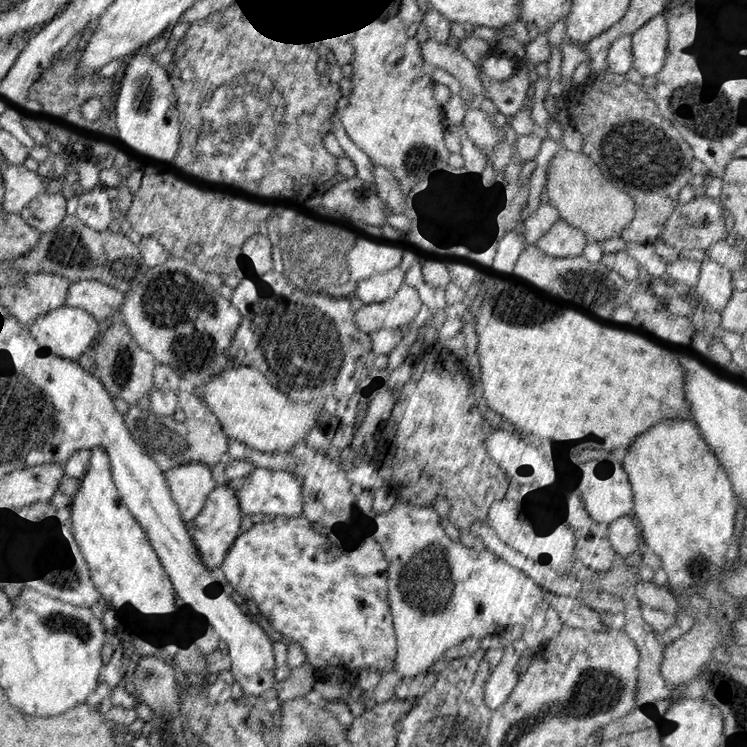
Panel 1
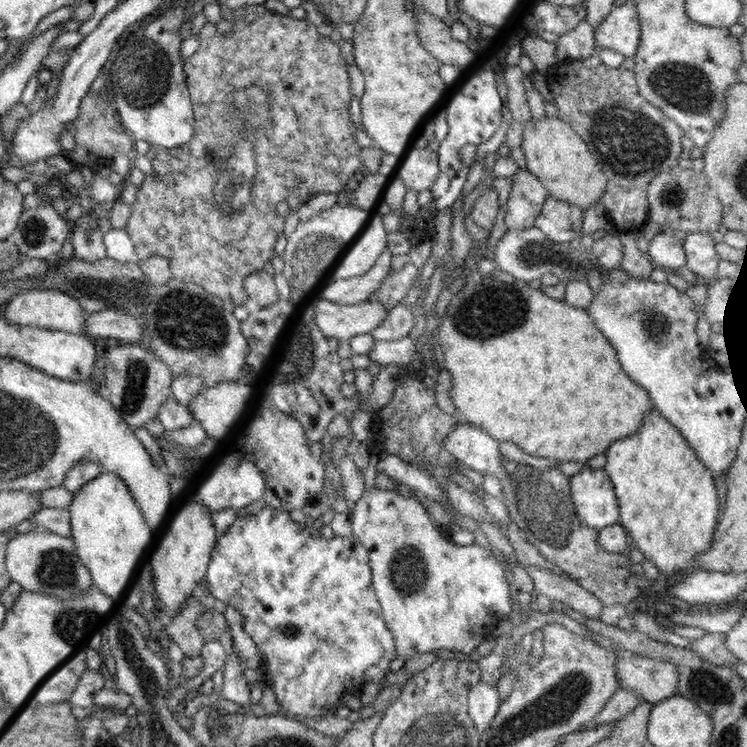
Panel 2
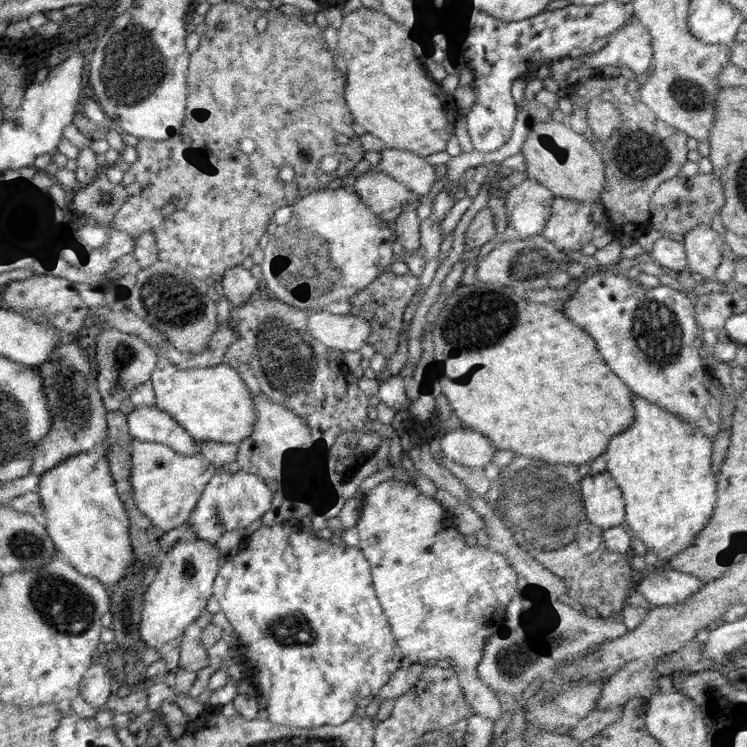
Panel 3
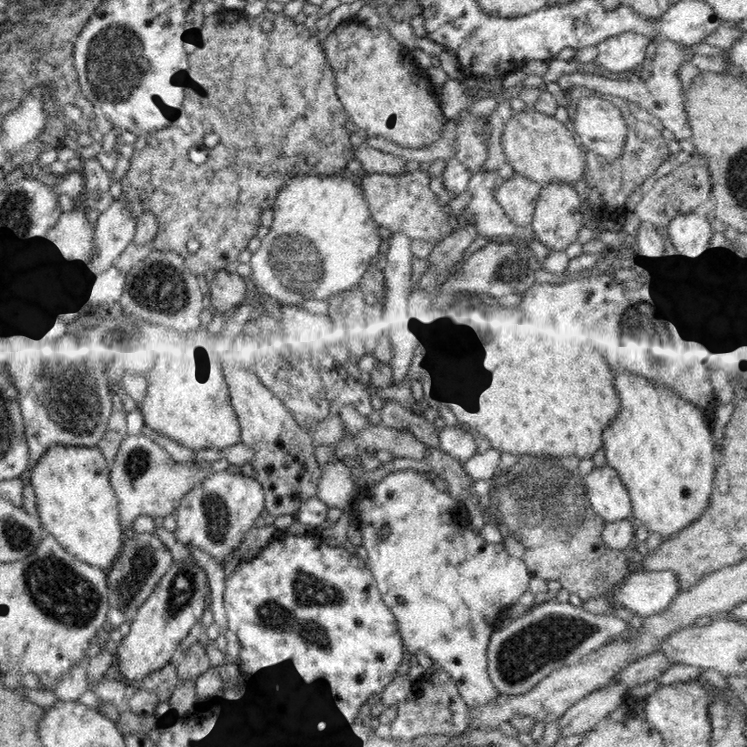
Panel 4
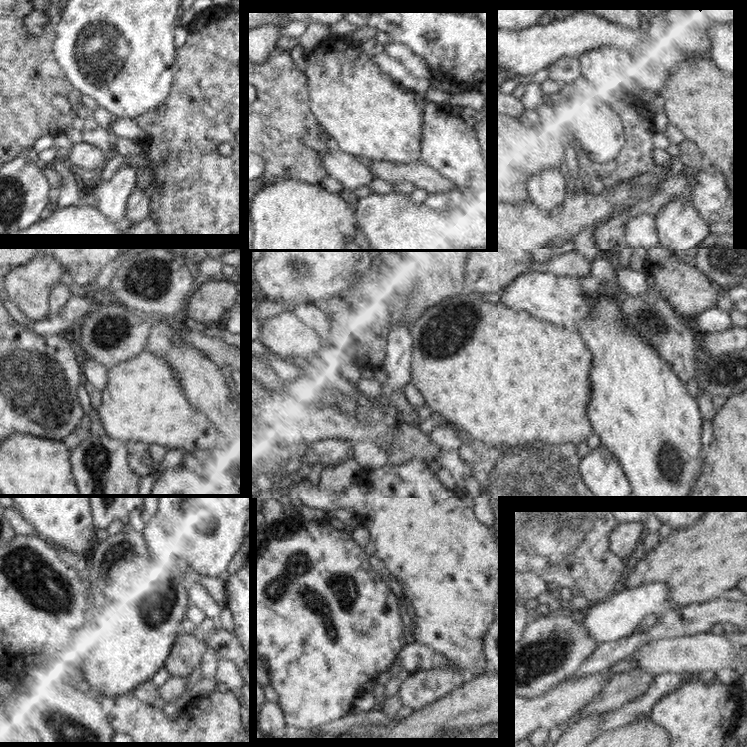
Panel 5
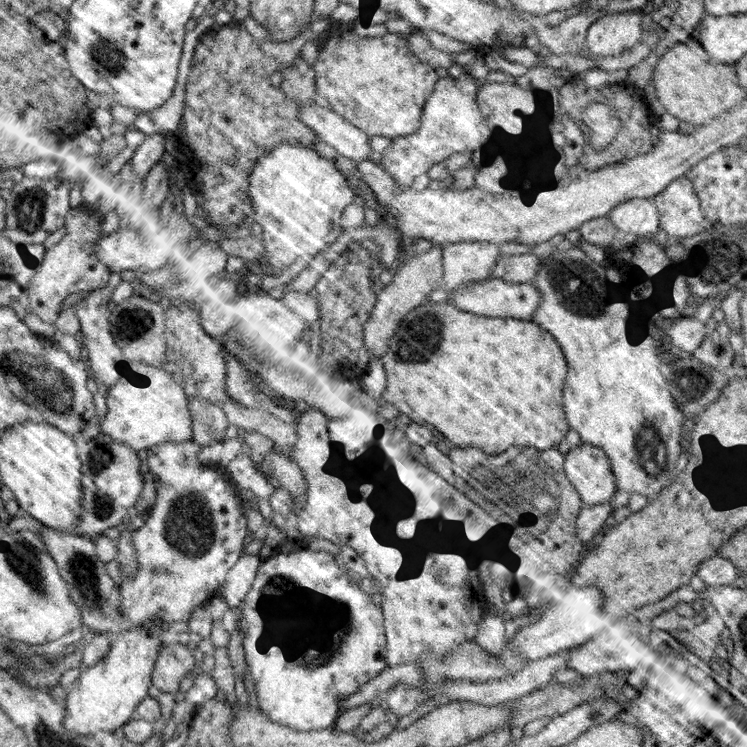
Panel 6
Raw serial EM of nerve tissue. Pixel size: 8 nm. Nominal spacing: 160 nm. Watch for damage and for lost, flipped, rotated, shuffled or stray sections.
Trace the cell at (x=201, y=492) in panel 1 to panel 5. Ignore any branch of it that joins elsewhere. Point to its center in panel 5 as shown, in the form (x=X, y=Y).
(x=107, y=484)

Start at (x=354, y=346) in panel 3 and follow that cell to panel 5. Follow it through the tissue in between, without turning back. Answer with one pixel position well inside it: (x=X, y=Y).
(x=285, y=336)

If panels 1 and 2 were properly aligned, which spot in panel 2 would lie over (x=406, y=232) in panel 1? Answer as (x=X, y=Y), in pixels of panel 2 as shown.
(x=401, y=208)

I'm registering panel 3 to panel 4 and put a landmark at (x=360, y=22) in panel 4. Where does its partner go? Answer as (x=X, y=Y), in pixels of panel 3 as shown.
(x=367, y=22)

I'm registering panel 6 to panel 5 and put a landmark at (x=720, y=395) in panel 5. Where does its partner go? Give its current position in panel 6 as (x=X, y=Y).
(x=710, y=400)

